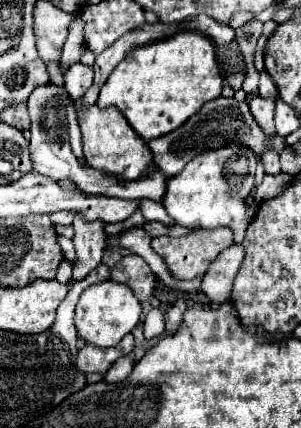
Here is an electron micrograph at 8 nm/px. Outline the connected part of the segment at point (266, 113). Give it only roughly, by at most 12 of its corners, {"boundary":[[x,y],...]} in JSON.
{"boundary":[[255,95],[249,99],[253,119],[265,135],[275,135],[275,103]]}

